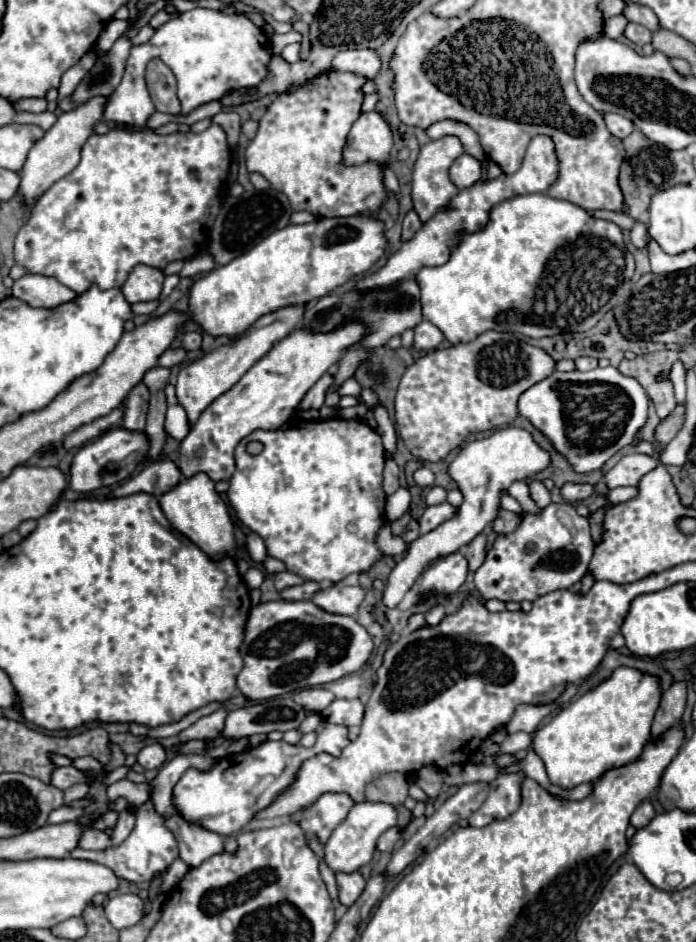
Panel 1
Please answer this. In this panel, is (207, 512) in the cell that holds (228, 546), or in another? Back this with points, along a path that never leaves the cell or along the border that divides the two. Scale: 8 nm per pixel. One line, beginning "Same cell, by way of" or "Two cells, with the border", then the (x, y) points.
Same cell, by way of (220, 544)

